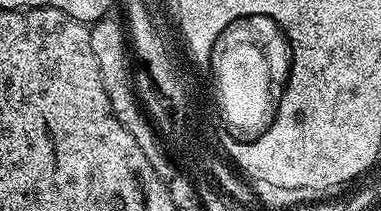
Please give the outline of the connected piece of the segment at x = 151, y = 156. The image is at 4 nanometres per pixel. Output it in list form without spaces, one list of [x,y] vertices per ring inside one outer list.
[[[104,16],[90,27],[91,43],[93,44],[93,56],[97,56],[97,68],[101,68],[101,80],[105,88],[105,96],[109,96],[109,104],[121,120],[125,132],[137,140],[137,148],[145,152],[145,158],[149,164],[153,164],[153,170],[164,180],[170,180],[177,173],[176,163],[167,148],[159,138],[159,134],[152,126],[150,118],[147,117],[142,105],[140,95],[137,93],[137,78],[131,75],[131,66],[133,70],[133,50],[129,45],[129,34],[125,29],[124,23],[119,22],[112,16]]]

